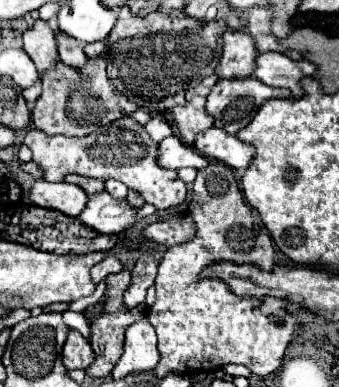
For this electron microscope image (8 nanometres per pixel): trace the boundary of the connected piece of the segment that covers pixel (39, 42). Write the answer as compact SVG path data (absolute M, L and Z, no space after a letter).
M37 20L35 26L23 34L23 50L37 66L37 72L47 72L59 62L55 30L43 20Z

